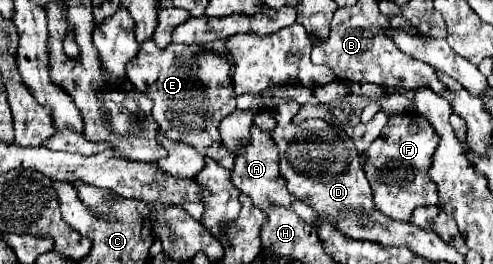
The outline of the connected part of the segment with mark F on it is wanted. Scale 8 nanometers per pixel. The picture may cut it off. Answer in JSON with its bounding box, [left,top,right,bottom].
[364,110,438,222]

